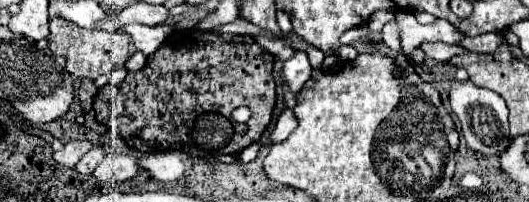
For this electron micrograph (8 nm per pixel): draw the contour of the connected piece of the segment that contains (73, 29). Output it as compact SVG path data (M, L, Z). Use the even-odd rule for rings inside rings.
M52 19L50 21L50 51L62 55L66 59L66 71L76 79L96 79L112 69L118 69L126 63L130 55L130 37L124 31L100 31L100 29L82 29L66 19Z

